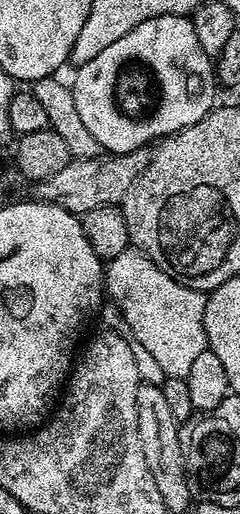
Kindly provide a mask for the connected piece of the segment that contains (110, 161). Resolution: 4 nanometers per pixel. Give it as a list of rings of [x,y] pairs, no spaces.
[[[142,148],[135,149],[132,153],[114,153],[90,159],[75,158],[66,163],[62,171],[50,175],[50,179],[35,182],[31,186],[31,196],[38,201],[54,203],[68,213],[77,215],[94,211],[94,207],[119,206],[132,184],[140,178],[142,171],[147,167],[149,156],[149,150]]]

